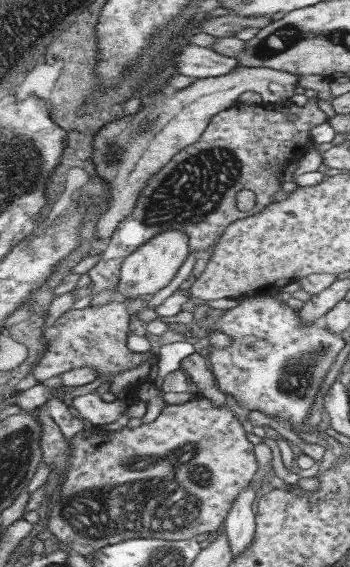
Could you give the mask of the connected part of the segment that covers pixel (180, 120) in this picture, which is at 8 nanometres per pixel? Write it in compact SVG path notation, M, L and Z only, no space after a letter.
M235 67L232 71L221 76L194 79L189 86L175 89L175 92L169 95L156 90L147 92L151 104L140 106L132 114L124 115L101 126L92 137L91 148L93 148L93 152L90 158L95 175L100 176L109 188L107 190L108 209L98 216L94 226L95 236L99 242L108 242L118 223L134 209L140 189L171 160L174 154L193 144L199 138L214 114L236 104L238 102L237 96L242 92L257 92L262 98L262 104L287 102L293 94L293 88L298 86L298 76L299 74L289 74L272 68Z

